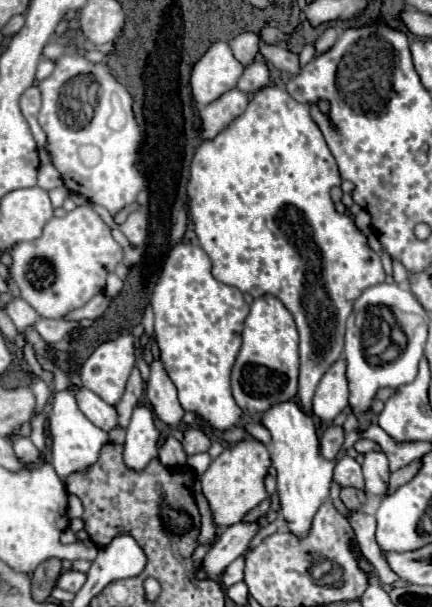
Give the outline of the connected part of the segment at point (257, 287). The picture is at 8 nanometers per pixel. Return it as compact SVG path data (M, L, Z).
M279 86L255 92L245 114L233 120L215 140L207 140L197 148L187 184L191 220L201 248L213 260L213 276L253 298L273 294L291 312L299 332L299 404L305 414L311 414L311 398L321 376L343 354L345 320L351 314L355 298L367 286L385 282L379 254L365 244L365 236L355 228L352 217L335 212L333 202L325 200L325 192L340 184L335 158L309 116L307 106L293 100Z

